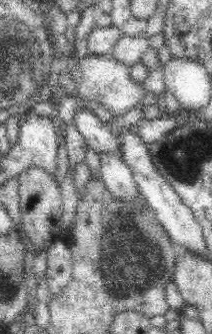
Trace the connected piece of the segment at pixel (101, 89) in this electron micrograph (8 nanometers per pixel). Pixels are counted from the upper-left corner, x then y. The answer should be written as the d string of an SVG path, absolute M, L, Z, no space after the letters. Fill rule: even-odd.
M86 55L84 58L79 59L76 64L70 63L68 71L70 71L73 80L73 85L69 88L79 94L84 101L101 104L109 110L114 117L125 115L127 111L138 107L146 95L144 85L137 83L137 81L131 77L130 67L118 62L111 55Z

